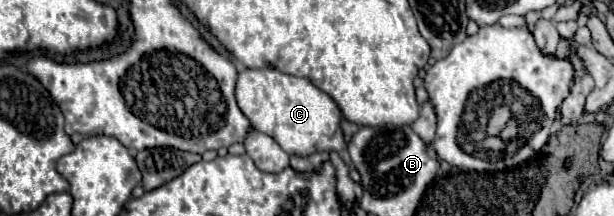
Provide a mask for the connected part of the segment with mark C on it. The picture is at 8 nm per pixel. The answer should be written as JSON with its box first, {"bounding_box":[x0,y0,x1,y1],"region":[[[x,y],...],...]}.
{"bounding_box":[235,67,347,157],"region":[[[273,67],[241,69],[235,95],[239,109],[251,121],[253,129],[273,137],[289,155],[307,157],[319,151],[341,153],[347,147],[341,131],[341,109],[305,77],[293,77]]]}

